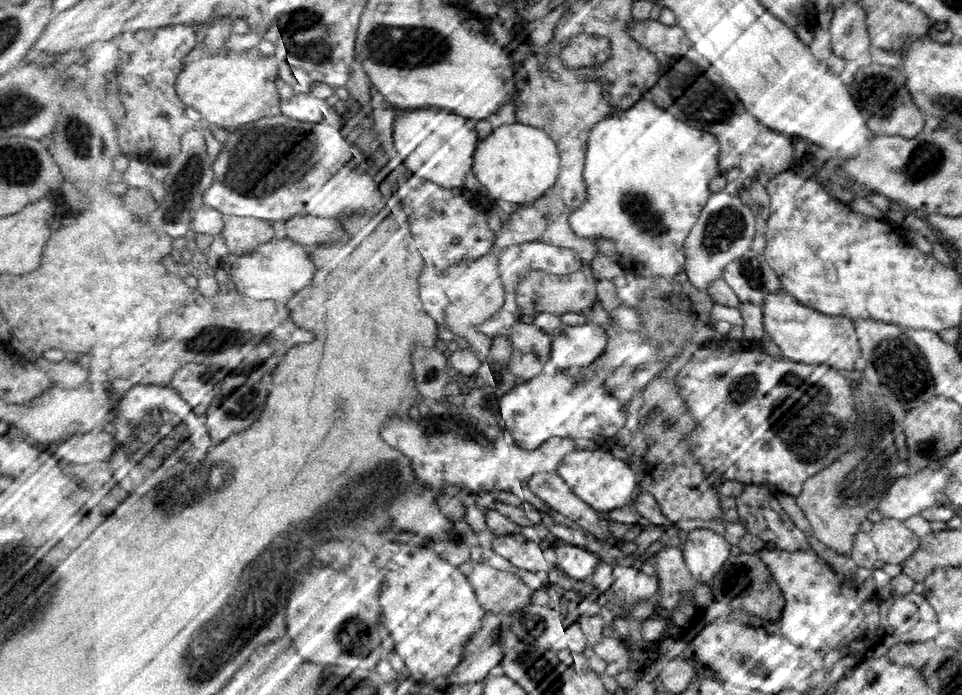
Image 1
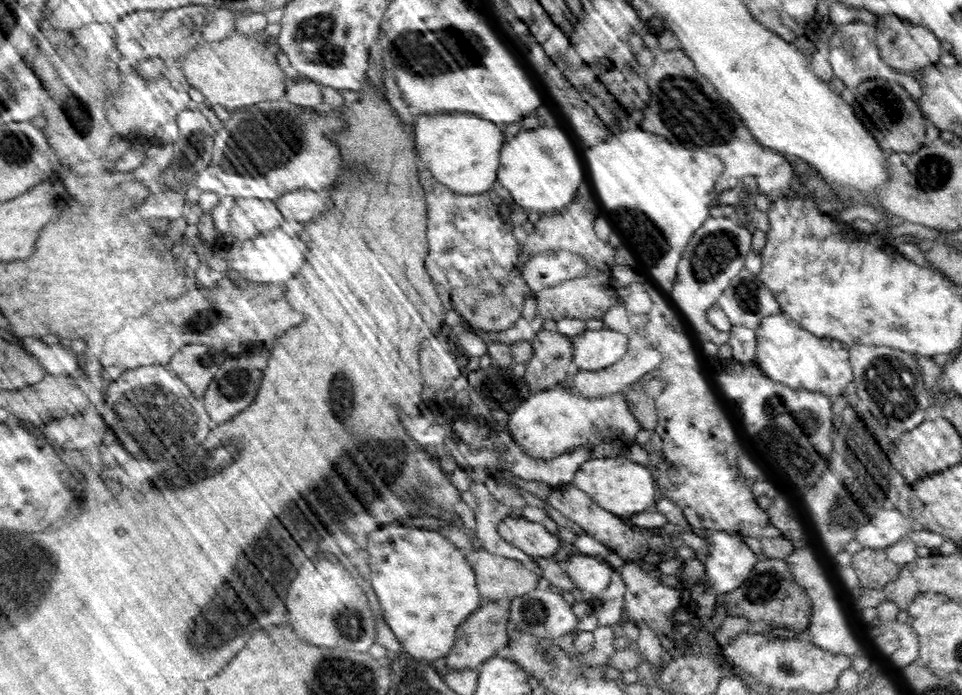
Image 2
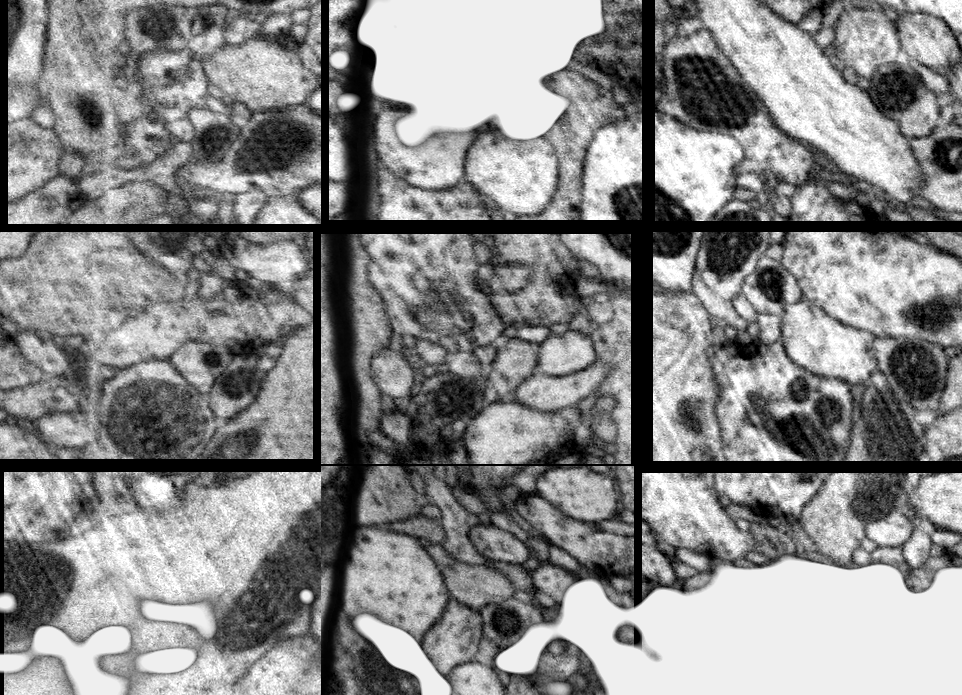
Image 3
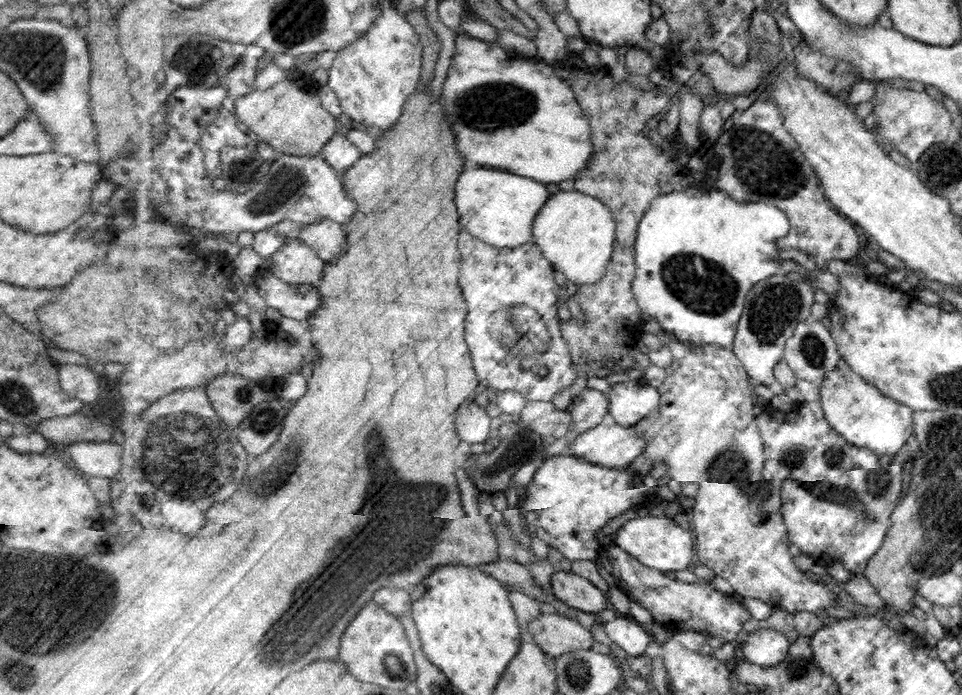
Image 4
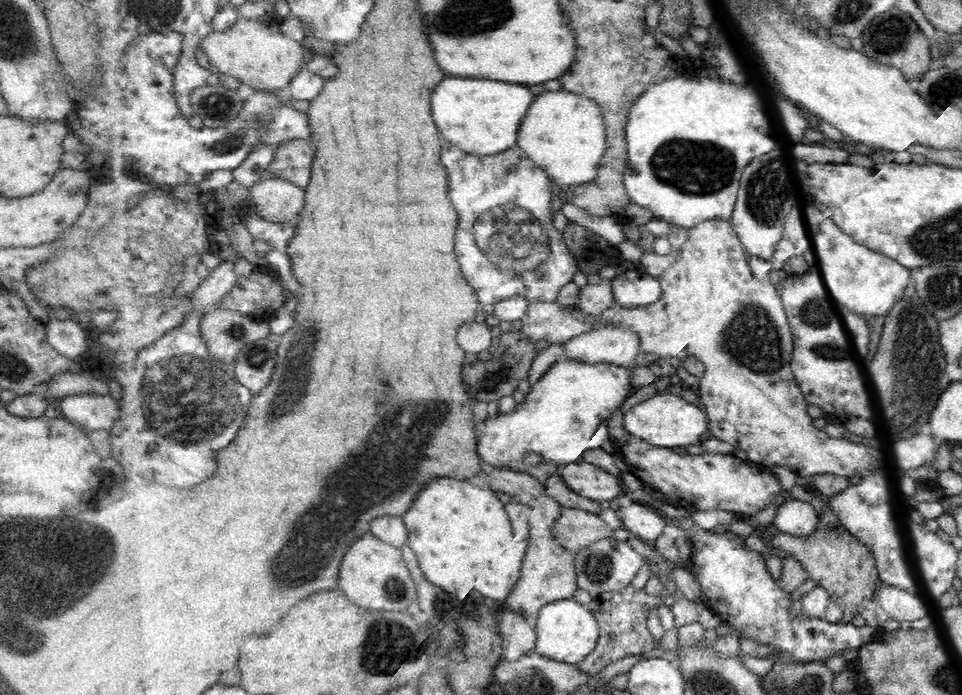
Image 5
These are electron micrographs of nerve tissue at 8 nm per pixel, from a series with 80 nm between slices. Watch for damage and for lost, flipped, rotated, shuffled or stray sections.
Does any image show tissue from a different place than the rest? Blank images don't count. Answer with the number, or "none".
none

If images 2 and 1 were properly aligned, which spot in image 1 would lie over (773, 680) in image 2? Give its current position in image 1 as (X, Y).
(750, 676)

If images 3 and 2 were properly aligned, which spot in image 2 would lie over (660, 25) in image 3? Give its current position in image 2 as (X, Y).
(644, 45)

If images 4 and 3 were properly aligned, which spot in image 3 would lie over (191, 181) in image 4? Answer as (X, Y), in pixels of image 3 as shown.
(159, 144)

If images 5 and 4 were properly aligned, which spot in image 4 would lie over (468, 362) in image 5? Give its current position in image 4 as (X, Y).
(464, 451)

